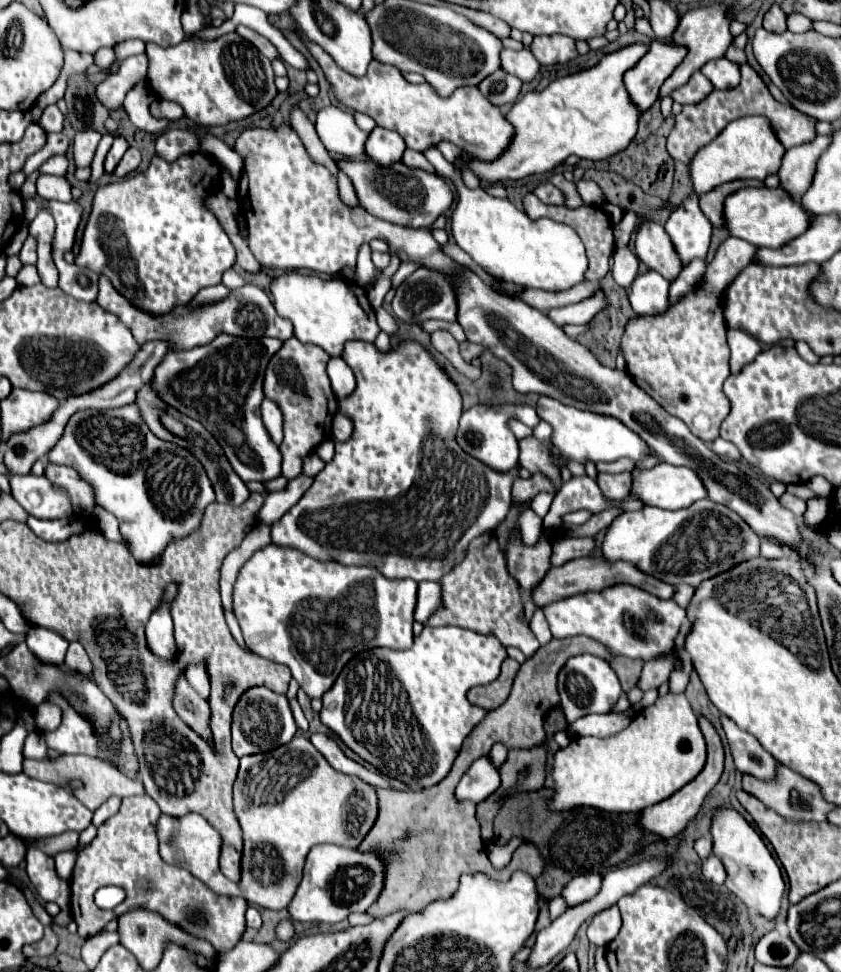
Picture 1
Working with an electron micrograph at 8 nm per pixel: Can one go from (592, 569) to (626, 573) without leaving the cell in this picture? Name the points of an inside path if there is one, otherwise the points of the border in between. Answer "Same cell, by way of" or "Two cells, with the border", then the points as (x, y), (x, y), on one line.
Same cell, by way of (609, 574)

